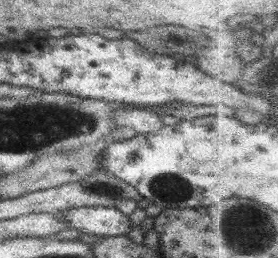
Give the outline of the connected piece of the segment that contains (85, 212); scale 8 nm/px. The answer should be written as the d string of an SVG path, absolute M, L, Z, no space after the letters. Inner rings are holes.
M77 207L55 214L63 216L63 220L67 222L67 229L78 229L89 235L127 236L133 227L129 216L113 207Z

